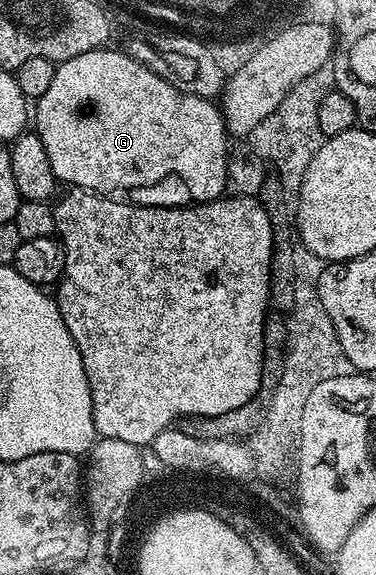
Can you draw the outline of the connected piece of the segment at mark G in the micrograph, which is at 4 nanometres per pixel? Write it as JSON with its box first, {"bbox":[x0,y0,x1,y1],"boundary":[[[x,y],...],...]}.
{"bbox":[32,47,228,207],"boundary":[[[103,47],[84,51],[84,55],[76,55],[72,59],[61,62],[52,75],[52,84],[44,95],[36,98],[32,109],[32,125],[36,130],[40,143],[44,143],[44,151],[48,151],[48,163],[52,163],[52,171],[63,186],[85,189],[87,193],[99,195],[128,195],[136,205],[168,205],[181,207],[191,203],[216,201],[226,192],[226,163],[228,160],[228,130],[222,118],[222,110],[211,98],[197,97],[191,93],[180,91],[156,75],[144,63],[132,59],[121,48]]]}

